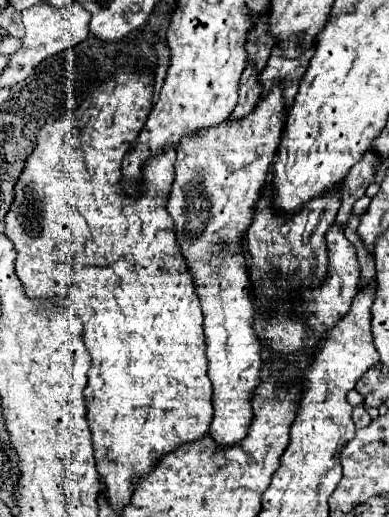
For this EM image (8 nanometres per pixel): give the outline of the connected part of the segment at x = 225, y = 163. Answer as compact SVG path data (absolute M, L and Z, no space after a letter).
M273 88L265 100L253 108L249 118L241 122L227 120L221 126L213 126L213 130L201 130L201 134L193 138L183 138L181 146L177 146L177 162L175 162L175 182L171 188L167 210L175 220L175 236L181 244L181 252L189 264L193 282L197 286L197 294L203 310L203 330L207 344L207 364L209 364L209 380L213 382L213 422L209 428L211 438L217 446L229 448L241 442L247 436L247 430L253 420L253 392L261 382L261 342L257 342L255 334L255 308L251 302L249 288L249 268L245 258L245 234L253 222L255 206L263 196L263 188L267 182L269 164L273 164L283 126L285 126L285 104L281 98L281 88Z

